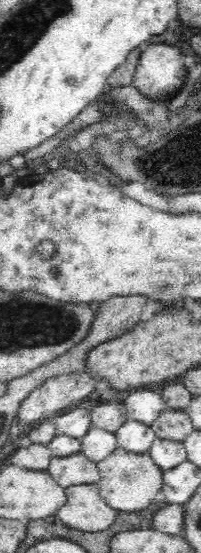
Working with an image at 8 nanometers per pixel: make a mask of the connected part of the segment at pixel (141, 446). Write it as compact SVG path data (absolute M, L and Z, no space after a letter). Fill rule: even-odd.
M128 419L115 435L120 447L134 453L148 452L157 437L150 425L132 419Z

